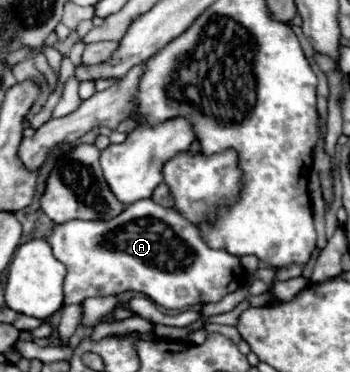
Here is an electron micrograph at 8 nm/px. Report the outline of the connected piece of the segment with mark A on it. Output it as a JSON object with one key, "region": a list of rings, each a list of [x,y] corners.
{"region":[[[142,199],[142,201],[136,201],[132,205],[128,205],[118,217],[110,219],[110,221],[66,221],[66,223],[58,223],[54,225],[52,233],[46,237],[46,241],[50,243],[52,251],[54,251],[54,257],[58,261],[62,261],[66,265],[66,279],[64,279],[64,305],[80,305],[86,297],[96,297],[96,295],[120,295],[124,291],[136,291],[136,293],[144,293],[146,297],[150,297],[154,303],[166,307],[166,309],[190,309],[190,307],[198,307],[198,305],[206,305],[206,303],[216,303],[220,301],[224,295],[240,289],[244,285],[244,279],[246,279],[246,271],[242,269],[240,265],[240,259],[236,255],[230,255],[226,251],[216,251],[216,249],[210,249],[202,237],[200,237],[200,231],[188,221],[184,219],[176,209],[166,209],[162,205],[156,205],[152,199]]]}

